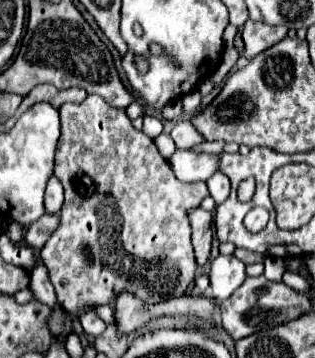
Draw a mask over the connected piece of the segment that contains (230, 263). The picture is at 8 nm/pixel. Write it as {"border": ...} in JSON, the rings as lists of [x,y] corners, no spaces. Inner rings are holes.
{"border":[[[219,254],[211,262],[209,280],[211,280],[211,290],[215,300],[221,302],[229,298],[245,282],[245,264],[235,256]]]}

